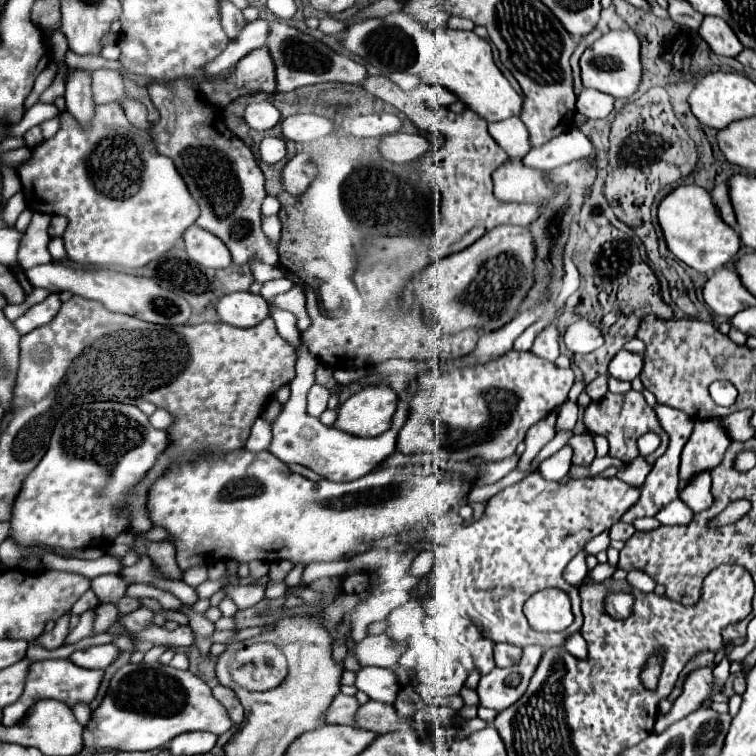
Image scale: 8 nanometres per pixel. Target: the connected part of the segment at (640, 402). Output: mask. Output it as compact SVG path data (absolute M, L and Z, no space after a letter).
M606 373L606 375L600 375L600 377L596 377L592 383L586 385L586 393L588 393L592 399L598 399L598 401L592 401L592 403L586 407L586 411L584 411L584 425L586 425L586 429L590 429L590 431L594 431L594 433L598 433L598 435L604 435L604 437L608 439L608 443L610 443L610 455L616 457L616 459L620 459L620 461L624 461L624 463L630 463L630 461L638 455L636 439L638 439L642 433L646 433L646 431L654 431L654 433L658 433L660 439L662 439L660 447L646 457L648 463L654 463L654 461L666 451L666 447L668 447L668 435L666 435L666 431L662 431L662 427L660 427L660 423L658 423L658 417L654 415L654 409L646 403L644 395L638 393L638 391L630 391L630 393L626 393L626 395L610 393L610 391L608 391L608 379L610 379L610 375Z

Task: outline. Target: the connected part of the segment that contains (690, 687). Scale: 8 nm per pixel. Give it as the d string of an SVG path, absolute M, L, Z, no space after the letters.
M704 667L704 669L696 669L688 675L682 695L674 701L672 709L664 715L658 717L654 731L662 733L670 723L676 723L678 719L686 717L688 713L704 707L704 703L708 701L708 697L716 691L716 683L712 679L712 669Z

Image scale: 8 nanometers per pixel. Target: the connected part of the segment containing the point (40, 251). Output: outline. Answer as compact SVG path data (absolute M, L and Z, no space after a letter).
M34 213L28 231L24 233L22 241L20 241L20 251L18 251L18 263L22 269L30 269L36 267L38 261L44 263L52 263L50 253L46 251L48 247L48 223L50 223L50 215L42 215L42 213Z

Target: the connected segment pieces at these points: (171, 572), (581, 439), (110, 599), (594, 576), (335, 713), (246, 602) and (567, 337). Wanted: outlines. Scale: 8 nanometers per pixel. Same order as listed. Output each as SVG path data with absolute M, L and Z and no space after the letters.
M162 541L162 543L148 543L148 555L152 557L154 565L162 571L164 577L168 579L182 579L182 571L178 569L176 565L176 557L174 557L174 547L168 543L168 541Z
M580 433L580 435L572 435L568 445L572 447L574 455L572 455L572 463L576 465L590 465L592 459L596 457L596 449L594 449L594 439L592 433Z
M119 574L101 575L92 580L92 591L102 603L116 603L124 597L128 583Z
M599 563L596 567L589 571L588 576L593 582L599 583L610 578L617 568L610 563Z
M338 693L326 711L326 723L354 727L354 713L358 707L360 707L360 703L356 701L356 697L348 697L348 695Z
M266 584L250 586L224 585L222 589L235 600L239 610L256 605L265 597Z
M578 319L576 323L568 325L568 329L564 333L564 343L566 343L568 351L572 351L574 355L592 353L598 347L602 347L604 337L602 337L600 329L594 327L588 319Z

